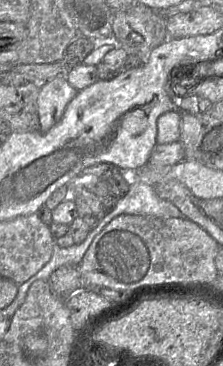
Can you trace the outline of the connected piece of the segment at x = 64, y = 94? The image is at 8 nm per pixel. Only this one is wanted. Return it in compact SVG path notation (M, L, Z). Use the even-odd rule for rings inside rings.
M65 75L40 83L37 99L39 131L47 132L60 121L77 90L69 84Z

